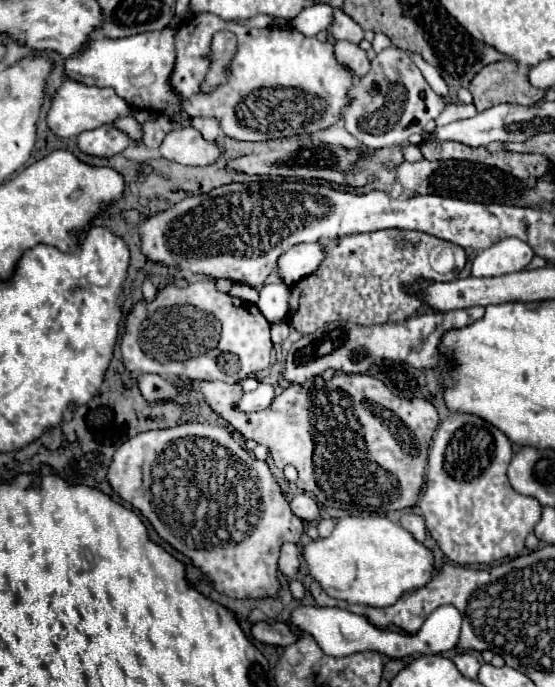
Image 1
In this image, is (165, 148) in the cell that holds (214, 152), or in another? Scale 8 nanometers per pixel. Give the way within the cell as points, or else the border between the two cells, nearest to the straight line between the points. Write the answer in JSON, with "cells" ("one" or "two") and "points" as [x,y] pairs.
{"cells":"one","points":[[190,148]]}

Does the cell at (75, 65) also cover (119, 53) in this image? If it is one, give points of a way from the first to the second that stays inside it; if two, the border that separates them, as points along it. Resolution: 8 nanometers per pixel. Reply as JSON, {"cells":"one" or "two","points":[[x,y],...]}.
{"cells":"one","points":[[97,60]]}

